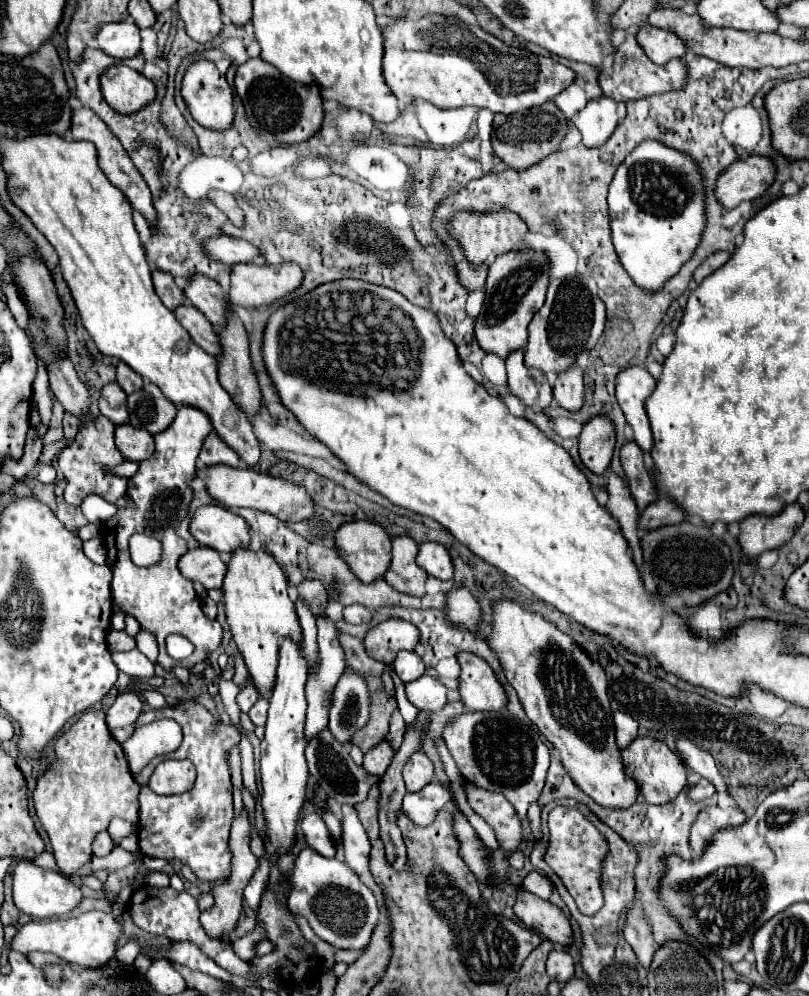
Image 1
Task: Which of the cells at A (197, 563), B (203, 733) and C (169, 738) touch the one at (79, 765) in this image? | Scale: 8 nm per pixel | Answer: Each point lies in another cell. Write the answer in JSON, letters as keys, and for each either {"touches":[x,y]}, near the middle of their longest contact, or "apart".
{"A":"apart","B":{"touches":[138,798]},"C":{"touches":[126,759]}}

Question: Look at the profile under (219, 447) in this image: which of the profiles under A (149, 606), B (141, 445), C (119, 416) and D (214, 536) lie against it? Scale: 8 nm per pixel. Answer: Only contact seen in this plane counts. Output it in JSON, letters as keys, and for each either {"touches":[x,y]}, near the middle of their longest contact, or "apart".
{"A":{"touches":[202,445]},"B":"apart","C":"apart","D":"apart"}

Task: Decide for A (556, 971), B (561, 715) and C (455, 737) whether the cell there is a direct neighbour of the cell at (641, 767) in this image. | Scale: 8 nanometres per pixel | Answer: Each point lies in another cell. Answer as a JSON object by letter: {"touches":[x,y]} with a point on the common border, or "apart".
{"A":"apart","B":{"touches":[629,775]},"C":"apart"}

